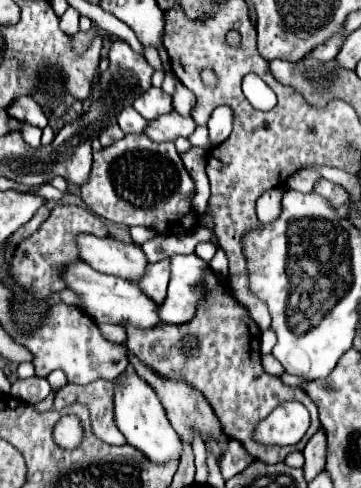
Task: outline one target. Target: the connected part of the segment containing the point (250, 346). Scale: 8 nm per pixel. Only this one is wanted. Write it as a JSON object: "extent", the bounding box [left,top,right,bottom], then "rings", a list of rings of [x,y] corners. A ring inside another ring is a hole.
{"extent":[126,267,320,465],"rings":[[[210,267],[204,269],[204,297],[202,305],[191,321],[184,325],[168,325],[160,323],[152,329],[136,329],[134,325],[126,325],[126,347],[140,357],[148,367],[156,373],[172,379],[186,379],[198,391],[204,393],[208,403],[212,405],[216,417],[222,423],[222,431],[244,445],[244,449],[258,461],[266,465],[274,465],[284,461],[284,457],[292,451],[302,451],[308,439],[320,429],[318,411],[312,399],[298,387],[284,385],[278,377],[264,373],[260,365],[260,329],[252,329],[250,335],[250,315],[244,311],[244,305],[236,303],[234,293],[228,283]],[[284,401],[300,401],[312,417],[310,429],[304,439],[294,447],[262,447],[252,441],[252,431],[258,421],[266,419],[278,403]]]}

